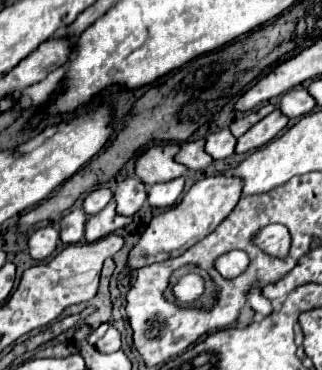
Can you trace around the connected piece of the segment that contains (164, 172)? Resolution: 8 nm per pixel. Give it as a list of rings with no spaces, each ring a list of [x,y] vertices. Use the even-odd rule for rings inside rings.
[[[157,144],[157,146],[143,150],[139,158],[135,160],[137,178],[143,184],[153,186],[153,184],[183,176],[187,168],[173,160],[177,150],[179,150],[179,144]]]

